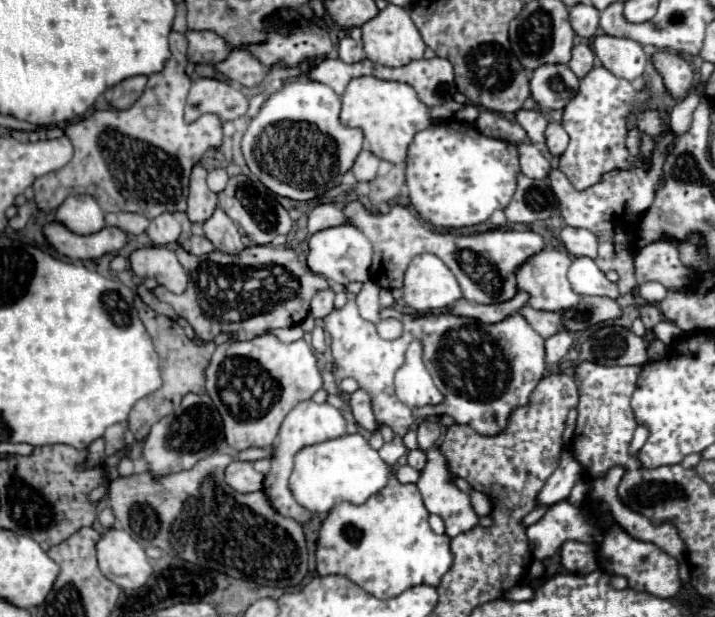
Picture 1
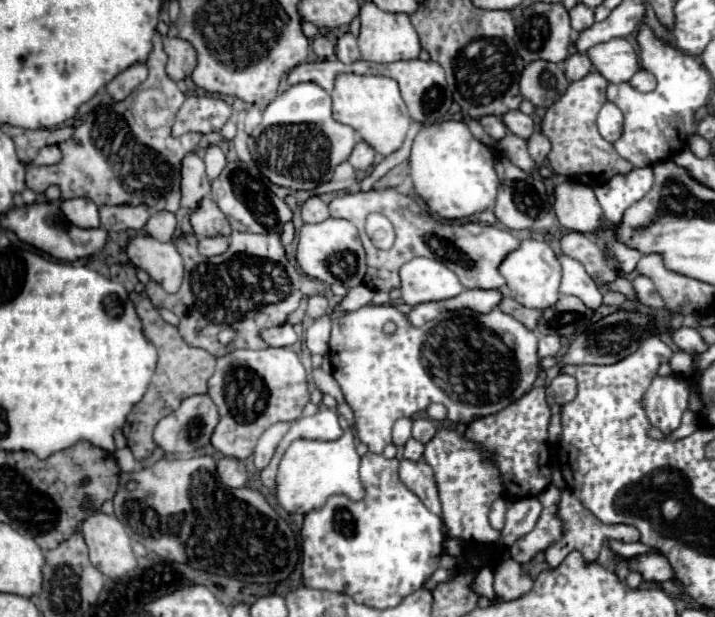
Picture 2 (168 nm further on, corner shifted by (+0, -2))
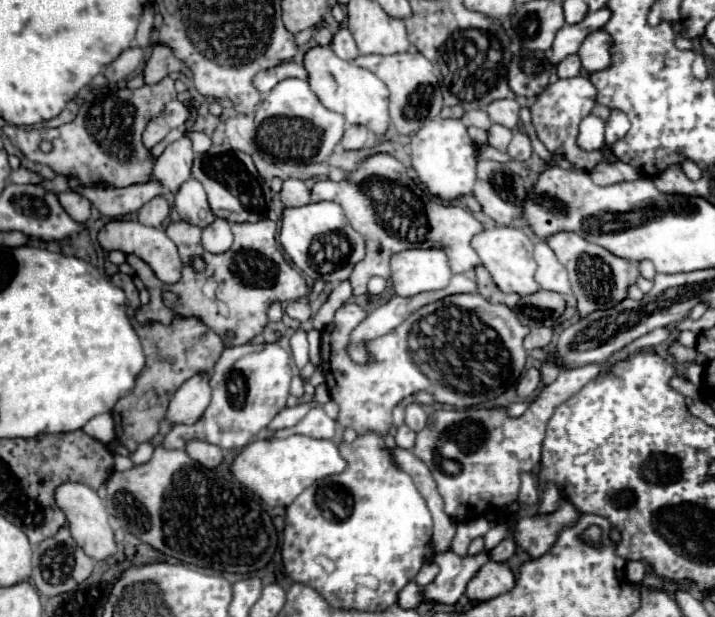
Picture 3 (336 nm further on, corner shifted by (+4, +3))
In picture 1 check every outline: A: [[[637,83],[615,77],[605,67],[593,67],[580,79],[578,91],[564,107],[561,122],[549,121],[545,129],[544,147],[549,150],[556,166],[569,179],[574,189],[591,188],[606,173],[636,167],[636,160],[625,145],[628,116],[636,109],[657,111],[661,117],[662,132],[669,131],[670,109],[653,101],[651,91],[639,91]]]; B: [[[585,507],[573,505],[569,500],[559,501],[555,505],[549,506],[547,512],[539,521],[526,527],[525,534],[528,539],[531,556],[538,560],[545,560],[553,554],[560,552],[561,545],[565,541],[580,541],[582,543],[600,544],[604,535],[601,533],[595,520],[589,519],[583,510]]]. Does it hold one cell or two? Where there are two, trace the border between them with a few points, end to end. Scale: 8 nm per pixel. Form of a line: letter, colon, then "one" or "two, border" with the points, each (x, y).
A: two, border (560, 122), (561, 127), (568, 136), (568, 142), (567, 147), (556, 160)
B: one

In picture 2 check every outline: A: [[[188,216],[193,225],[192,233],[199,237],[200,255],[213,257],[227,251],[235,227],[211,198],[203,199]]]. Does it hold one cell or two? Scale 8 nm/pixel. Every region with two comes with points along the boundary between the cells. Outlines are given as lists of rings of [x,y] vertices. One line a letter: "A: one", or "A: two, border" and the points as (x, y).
A: two, border (199, 237), (220, 235), (224, 236), (228, 241)

